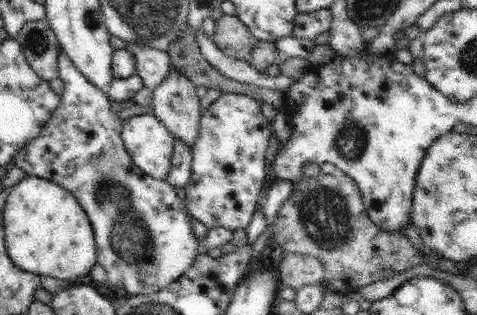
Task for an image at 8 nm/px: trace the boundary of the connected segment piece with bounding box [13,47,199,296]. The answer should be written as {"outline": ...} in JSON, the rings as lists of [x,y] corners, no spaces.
{"outline":[[[58,47],[59,51],[59,69],[58,69],[58,81],[62,84],[60,92],[58,92],[61,101],[58,108],[54,111],[54,114],[50,117],[50,120],[40,131],[40,134],[27,144],[25,147],[19,149],[18,154],[14,157],[13,164],[19,167],[27,175],[38,177],[56,184],[59,184],[62,188],[70,191],[76,200],[80,203],[80,206],[86,211],[88,218],[90,219],[95,243],[97,244],[97,263],[106,270],[108,273],[107,281],[112,286],[118,286],[118,288],[124,288],[130,296],[136,294],[149,295],[152,293],[160,292],[163,288],[166,288],[169,284],[177,281],[180,276],[191,267],[194,262],[195,256],[198,254],[199,242],[192,232],[191,224],[189,223],[190,216],[188,210],[184,210],[181,207],[180,199],[177,197],[175,188],[163,180],[155,179],[145,172],[142,172],[132,160],[130,153],[125,149],[122,137],[121,128],[124,123],[119,115],[112,111],[111,100],[106,96],[106,91],[100,90],[96,85],[93,85],[79,70],[74,66],[70,57]]]}

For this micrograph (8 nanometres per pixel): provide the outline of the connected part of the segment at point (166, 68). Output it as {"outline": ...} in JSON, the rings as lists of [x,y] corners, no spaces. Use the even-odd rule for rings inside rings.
{"outline":[[[137,42],[128,43],[126,48],[135,56],[137,74],[142,77],[143,86],[147,86],[151,91],[158,88],[172,68],[168,51]]]}

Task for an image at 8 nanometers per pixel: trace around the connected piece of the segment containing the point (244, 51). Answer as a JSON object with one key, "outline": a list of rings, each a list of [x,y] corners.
{"outline":[[[225,14],[217,20],[211,39],[229,57],[246,62],[258,41],[237,15]]]}

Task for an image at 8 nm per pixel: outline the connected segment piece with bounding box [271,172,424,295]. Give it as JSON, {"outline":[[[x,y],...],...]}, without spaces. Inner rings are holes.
{"outline":[[[321,172],[314,177],[303,176],[294,184],[294,190],[282,203],[271,227],[272,237],[284,252],[312,255],[320,260],[325,268],[324,282],[332,293],[350,295],[372,282],[396,276],[424,262],[422,254],[412,246],[406,235],[382,231],[370,220],[366,209],[363,208],[359,186],[347,174],[337,172],[327,175]]]}

